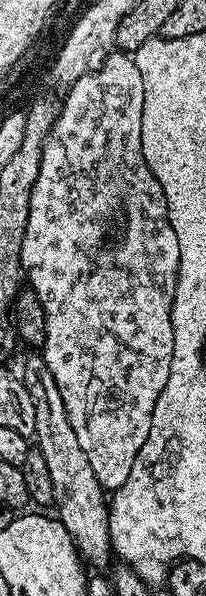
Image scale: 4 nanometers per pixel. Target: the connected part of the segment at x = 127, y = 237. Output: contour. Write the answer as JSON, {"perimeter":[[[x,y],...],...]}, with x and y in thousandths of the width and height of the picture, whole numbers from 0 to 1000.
{"perimeter":[[[539,87],[505,101],[505,107],[466,121],[388,128],[359,143],[316,153],[320,166],[296,166],[282,200],[214,242],[214,255],[194,268],[194,295],[175,295],[175,309],[155,315],[155,336],[136,349],[136,383],[117,389],[117,409],[107,411],[107,450],[121,465],[136,468],[141,485],[165,487],[189,498],[194,510],[209,512],[209,523],[223,527],[218,540],[218,572],[194,582],[194,596],[228,607],[228,614],[286,653],[291,666],[311,685],[325,686],[330,705],[350,711],[350,720],[369,725],[369,733],[388,738],[388,748],[403,752],[442,779],[447,790],[466,795],[466,805],[515,826],[549,826],[583,820],[602,805],[621,805],[621,792],[641,792],[641,779],[699,752],[699,738],[718,738],[718,718],[738,718],[738,698],[757,685],[757,671],[777,671],[777,658],[796,658],[796,644],[816,644],[816,617],[835,617],[835,584],[845,582],[845,559],[835,557],[835,510],[845,508],[845,492],[854,490],[854,470],[864,468],[864,445],[874,443],[874,409],[854,409],[854,389],[835,389],[835,376],[816,369],[816,349],[806,347],[806,331],[718,275],[699,268],[689,253],[689,196],[699,195],[699,128],[680,128],[680,114],[660,114],[646,96],[612,87]]]}

